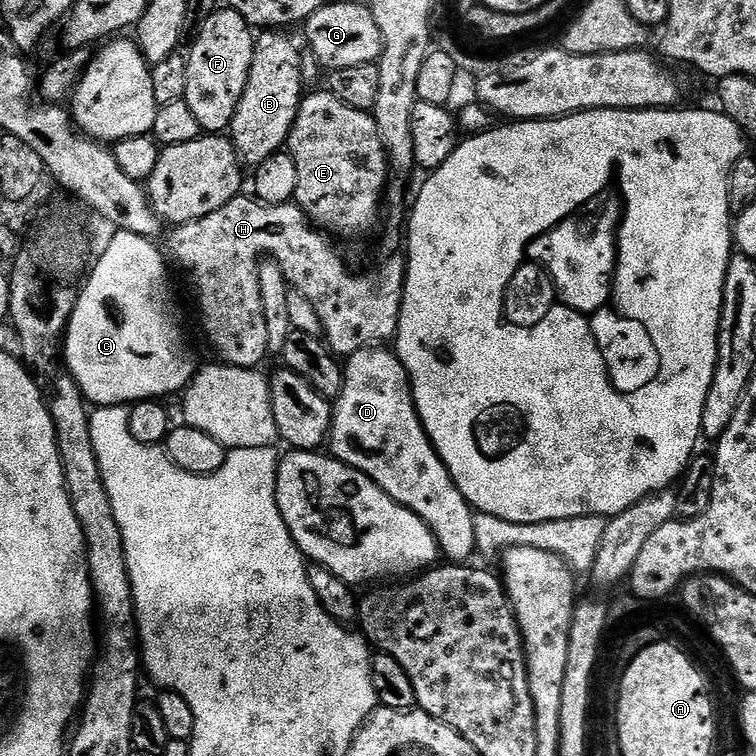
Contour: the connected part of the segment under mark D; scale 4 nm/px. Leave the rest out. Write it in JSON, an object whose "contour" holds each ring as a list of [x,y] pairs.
{"contour":[[[373,346],[358,350],[347,357],[343,369],[344,385],[334,401],[332,410],[331,455],[366,474],[383,492],[390,494],[394,502],[418,514],[418,518],[422,518],[422,522],[426,522],[426,526],[434,534],[445,561],[471,561],[468,559],[477,555],[477,517],[468,499],[460,493],[458,486],[452,481],[450,470],[444,465],[444,459],[436,452],[424,423],[416,413],[412,383],[408,381],[408,371],[404,369],[403,362],[391,347]]]}

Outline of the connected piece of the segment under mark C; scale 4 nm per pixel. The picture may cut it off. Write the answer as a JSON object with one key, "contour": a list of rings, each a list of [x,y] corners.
{"contour":[[[122,231],[115,235],[105,246],[96,269],[94,264],[87,273],[76,298],[76,309],[72,311],[68,331],[64,333],[62,359],[68,365],[68,373],[78,382],[84,399],[92,406],[131,406],[138,400],[168,398],[164,396],[171,392],[183,393],[198,371],[196,356],[176,317],[176,300],[172,297],[169,261],[165,253],[160,253],[149,237]]]}

